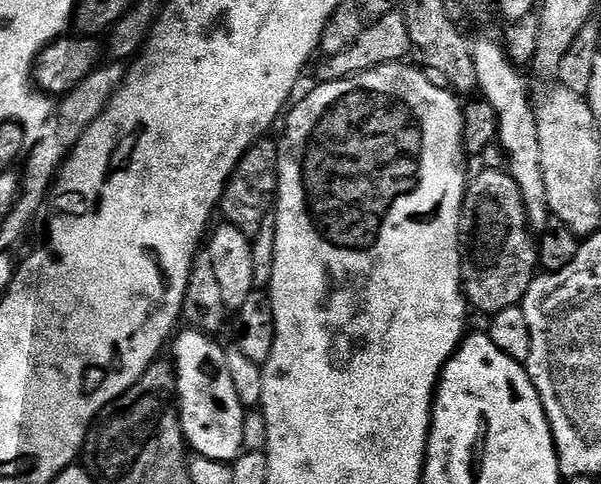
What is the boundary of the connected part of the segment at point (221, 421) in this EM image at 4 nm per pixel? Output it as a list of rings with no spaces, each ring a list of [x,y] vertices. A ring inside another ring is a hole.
[[[186,328],[180,334],[172,342],[172,365],[178,375],[182,432],[195,455],[233,463],[244,450],[244,420],[248,410],[242,405],[240,396],[236,396],[236,384],[232,384],[232,376],[228,373],[227,347],[221,346],[211,335],[193,328]]]

